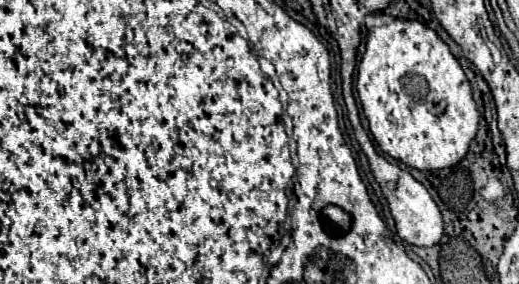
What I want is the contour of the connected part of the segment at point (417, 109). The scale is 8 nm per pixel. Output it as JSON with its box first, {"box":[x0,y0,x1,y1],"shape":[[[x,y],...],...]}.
{"box":[356,18,480,172],"shape":[[[392,18],[388,24],[368,28],[366,50],[358,66],[356,90],[370,132],[374,140],[378,140],[380,150],[410,168],[428,172],[456,166],[468,154],[468,146],[478,132],[480,112],[462,66],[450,52],[448,44],[420,20]]]}

